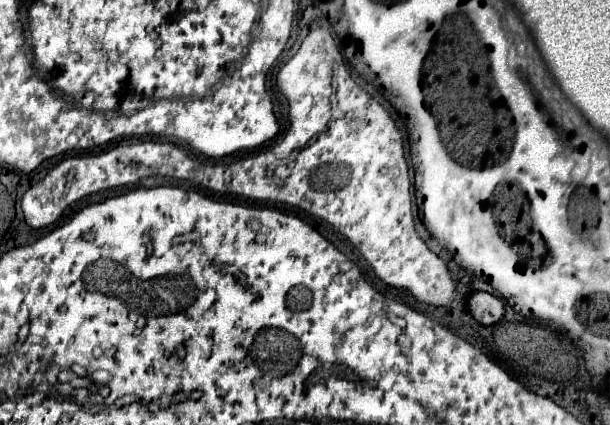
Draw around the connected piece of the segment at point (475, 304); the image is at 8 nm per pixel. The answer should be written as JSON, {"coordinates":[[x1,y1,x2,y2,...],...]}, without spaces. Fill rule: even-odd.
{"coordinates":[[488,292,472,294,468,300,468,310,480,324,496,324,504,314,502,302]]}

